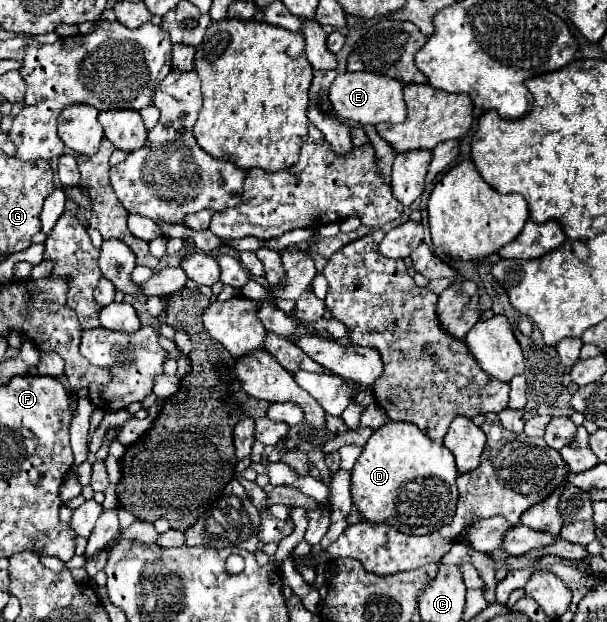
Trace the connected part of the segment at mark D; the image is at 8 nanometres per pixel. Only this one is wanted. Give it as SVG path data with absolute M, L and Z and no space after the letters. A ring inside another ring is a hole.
M387 422L383 428L373 430L371 438L363 446L361 456L357 458L351 472L351 496L355 508L367 522L385 522L395 526L403 534L431 534L441 526L451 522L459 498L457 490L457 468L453 454L443 444L427 438L411 422Z

